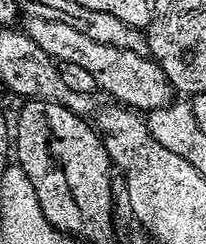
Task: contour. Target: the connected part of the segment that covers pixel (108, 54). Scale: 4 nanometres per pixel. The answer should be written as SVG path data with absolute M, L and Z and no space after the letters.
M34 16L28 17L24 22L26 24L23 24L23 30L31 38L31 42L35 42L35 46L47 50L52 60L61 64L75 62L75 66L88 70L95 78L98 89L114 96L118 105L147 114L151 110L174 103L173 84L156 60L149 56L135 54L135 50L119 50L119 46L106 46L104 42L94 42L92 38L87 38L87 34L66 26L64 22L47 22L47 18Z

